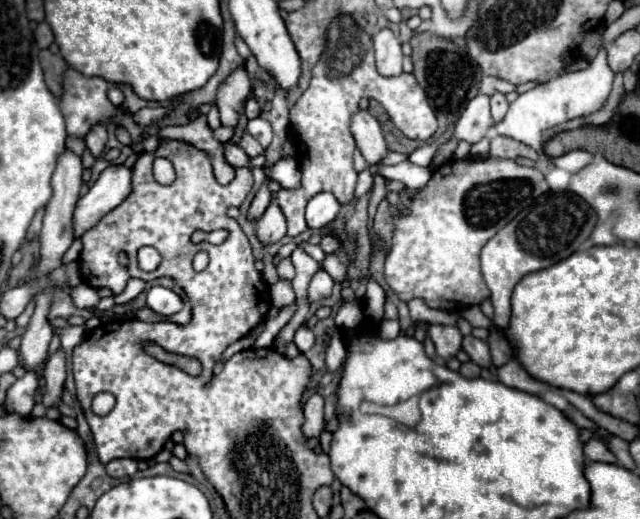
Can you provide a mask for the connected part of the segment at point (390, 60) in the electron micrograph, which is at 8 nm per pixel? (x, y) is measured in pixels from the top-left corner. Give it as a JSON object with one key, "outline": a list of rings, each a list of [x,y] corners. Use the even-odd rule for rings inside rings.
{"outline":[[[381,29],[377,35],[373,35],[373,45],[375,45],[375,59],[377,59],[377,71],[385,77],[401,75],[401,43],[393,35],[391,29]]]}

